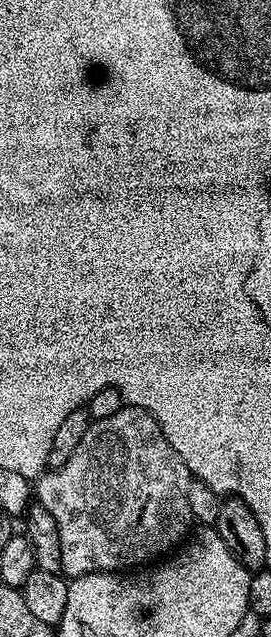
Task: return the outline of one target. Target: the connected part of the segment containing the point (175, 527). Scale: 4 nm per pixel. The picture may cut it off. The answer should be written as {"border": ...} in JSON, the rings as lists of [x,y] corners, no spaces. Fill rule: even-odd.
{"border":[[[124,405],[121,412],[113,412],[113,416],[105,416],[105,420],[92,421],[88,425],[85,436],[81,436],[81,444],[77,444],[77,448],[73,448],[69,460],[65,460],[65,464],[48,469],[40,474],[37,479],[37,485],[33,490],[38,505],[45,507],[49,512],[49,516],[53,516],[53,520],[57,520],[57,532],[61,540],[60,571],[68,579],[85,576],[86,574],[105,572],[106,570],[127,572],[132,568],[146,567],[148,564],[162,559],[168,552],[174,551],[188,537],[188,535],[186,536],[187,529],[193,526],[191,509],[189,508],[189,488],[192,481],[193,476],[189,472],[189,468],[185,468],[181,456],[177,456],[177,452],[173,452],[169,440],[163,435],[157,420],[153,420],[153,416],[149,412],[145,412],[136,406]]]}

